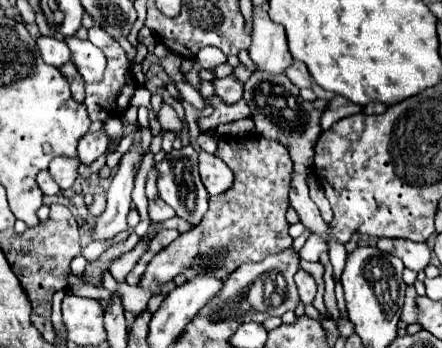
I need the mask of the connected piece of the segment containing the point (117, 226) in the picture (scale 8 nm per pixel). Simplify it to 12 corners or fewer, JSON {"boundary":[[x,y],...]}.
{"boundary":[[140,147],[122,157],[106,193],[106,211],[92,227],[92,241],[112,239],[128,229],[134,163]]}

